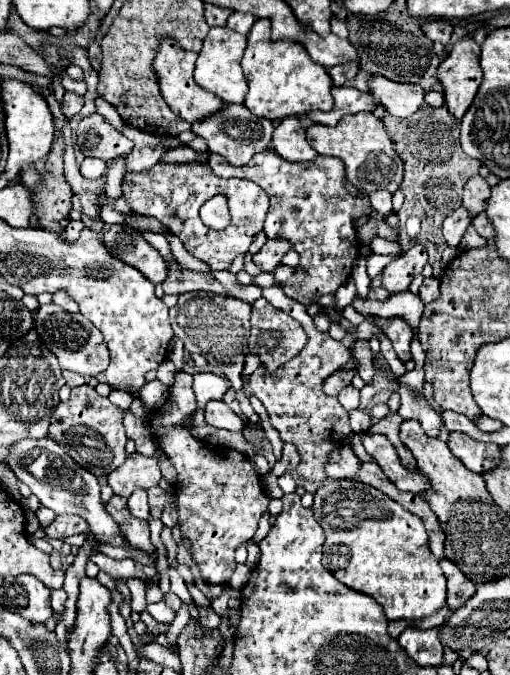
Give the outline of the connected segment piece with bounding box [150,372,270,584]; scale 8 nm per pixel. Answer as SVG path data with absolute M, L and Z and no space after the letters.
M178 372L168 402L152 414L150 426L160 448L178 472L174 482L178 524L182 536L192 544L192 558L200 568L200 576L208 582L222 584L224 580L230 580L236 568L236 548L254 536L262 514L268 512L270 496L264 492L260 474L252 468L248 456L226 446L208 444L190 434L188 422L194 410L196 400L192 394L192 376Z

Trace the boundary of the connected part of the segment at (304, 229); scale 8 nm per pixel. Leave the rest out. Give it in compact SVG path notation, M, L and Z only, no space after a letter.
M264 150L264 152L258 152L252 158L252 162L248 162L246 166L232 166L220 154L210 154L208 166L212 168L212 172L216 176L222 176L222 178L252 180L268 194L270 212L266 214L266 222L264 222L266 236L288 240L300 256L300 264L294 268L294 276L282 284L282 290L288 298L292 298L300 304L310 304L322 294L334 294L338 290L338 286L342 286L348 280L352 266L358 258L358 248L360 248L360 242L358 242L356 230L354 230L354 220L358 220L360 216L368 216L370 200L368 200L368 196L356 198L356 196L348 194L348 190L344 186L344 182L346 182L344 164L340 160L328 158L328 156L318 156L316 160L308 162L308 164L294 164L294 162L280 158L274 150Z

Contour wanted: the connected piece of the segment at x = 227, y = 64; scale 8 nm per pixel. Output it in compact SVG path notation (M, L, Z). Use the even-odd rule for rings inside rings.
M228 26L210 28L210 32L204 40L204 46L198 54L198 60L196 60L196 70L194 70L196 84L202 86L208 92L214 92L226 104L228 102L242 104L244 98L246 98L246 92L248 92L246 78L244 78L244 72L242 72L242 66L240 66L244 50L246 50L246 36L242 36L234 30L228 30Z

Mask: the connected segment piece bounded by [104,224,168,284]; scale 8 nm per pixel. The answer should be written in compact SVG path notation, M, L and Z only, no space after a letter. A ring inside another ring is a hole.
M104 224L104 244L110 254L140 270L150 282L162 284L166 280L168 266L164 258L138 232L118 224Z

